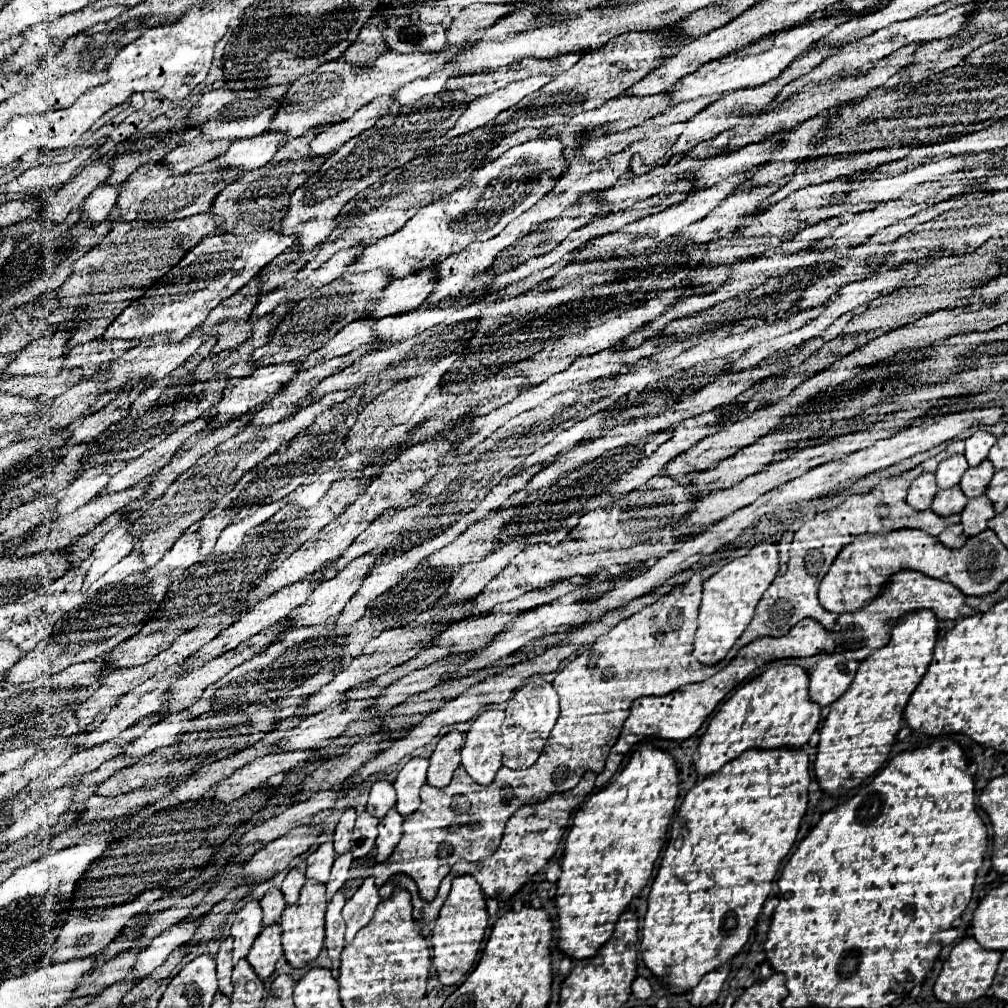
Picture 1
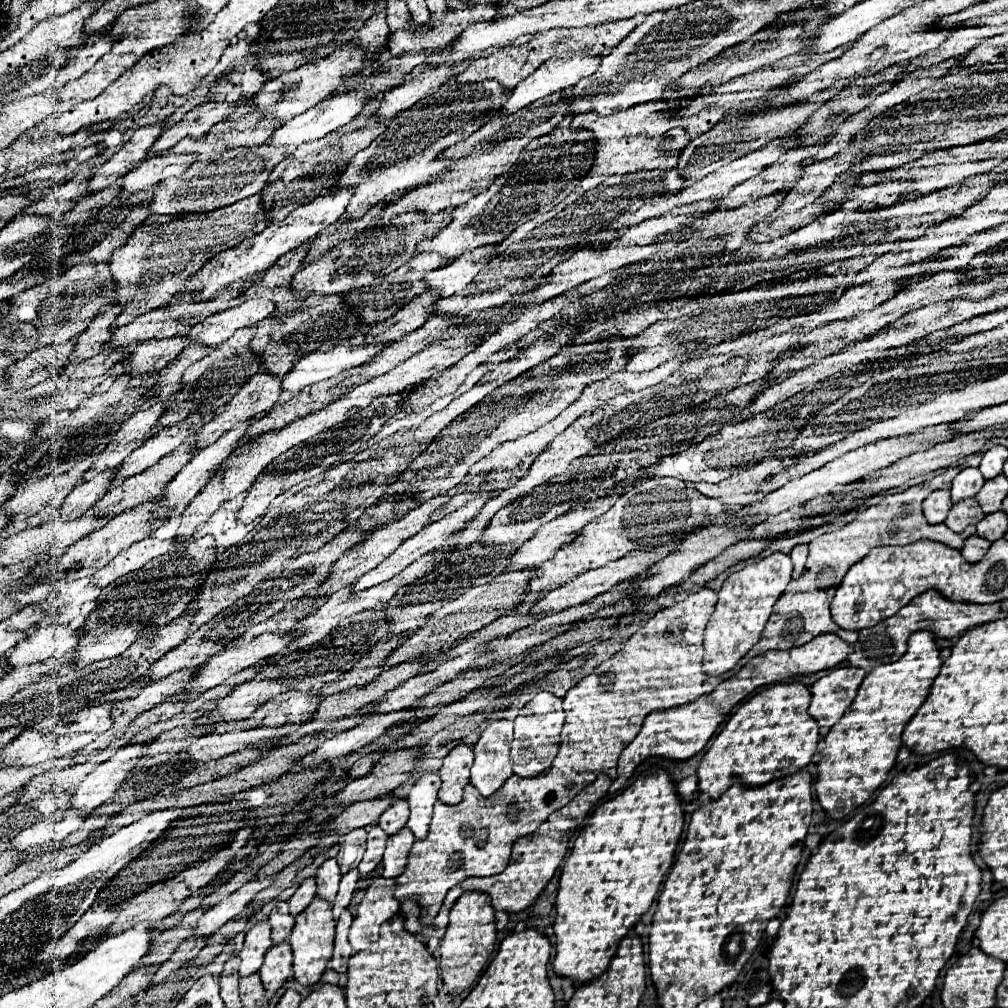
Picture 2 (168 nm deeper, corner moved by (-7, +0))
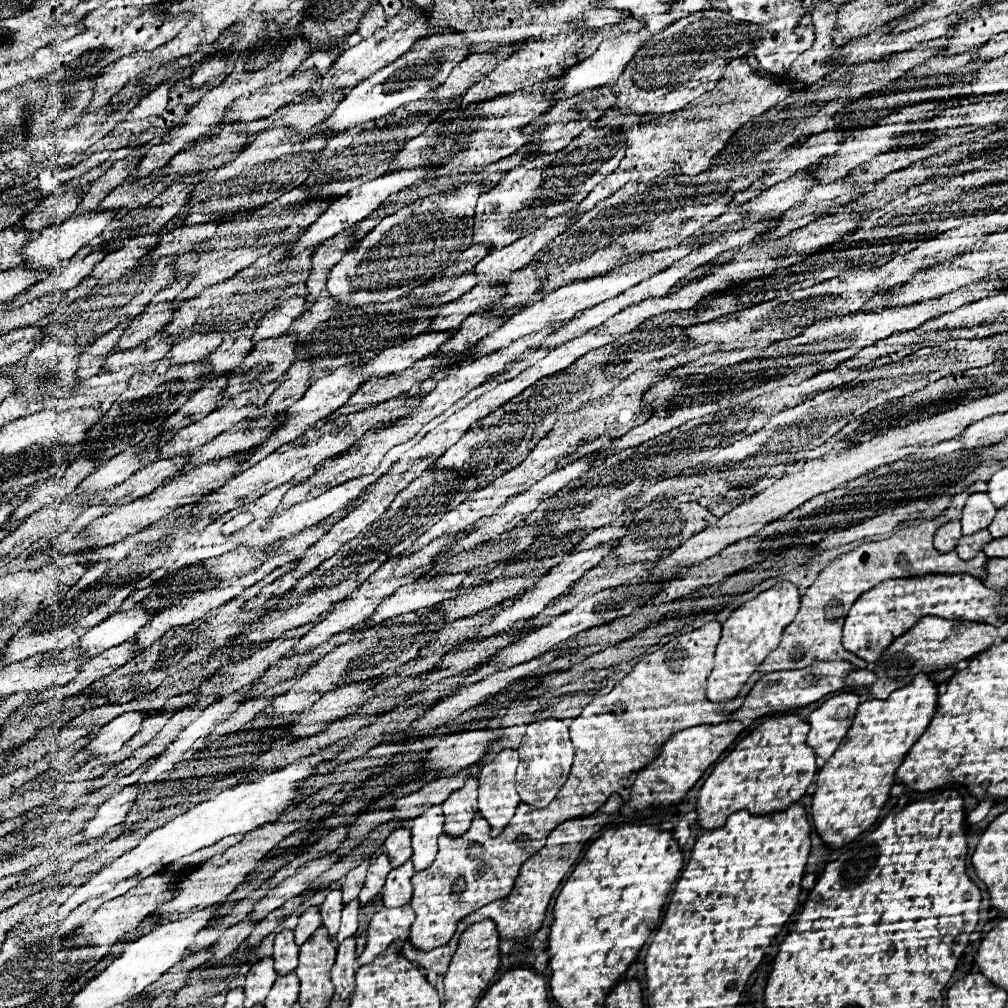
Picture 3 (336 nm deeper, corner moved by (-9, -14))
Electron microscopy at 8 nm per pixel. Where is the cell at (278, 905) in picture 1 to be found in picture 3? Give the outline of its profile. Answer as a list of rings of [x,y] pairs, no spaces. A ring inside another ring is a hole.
[[[281,930],[275,936],[273,944],[273,960],[277,974],[287,974],[297,968],[297,952],[299,946],[293,940],[293,930]]]

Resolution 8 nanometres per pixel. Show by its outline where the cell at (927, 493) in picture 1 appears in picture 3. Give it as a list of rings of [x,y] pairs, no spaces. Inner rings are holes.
[[[949,520],[941,528],[937,528],[933,544],[935,544],[935,548],[939,552],[951,552],[959,538],[961,538],[961,524],[959,524],[959,520]]]

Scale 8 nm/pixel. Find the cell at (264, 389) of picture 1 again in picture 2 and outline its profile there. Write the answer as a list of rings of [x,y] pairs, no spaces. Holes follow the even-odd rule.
[[[359,344],[359,346],[335,346],[329,352],[311,352],[303,356],[295,368],[281,378],[283,390],[295,394],[311,384],[337,376],[343,370],[361,366],[383,352],[387,344]]]

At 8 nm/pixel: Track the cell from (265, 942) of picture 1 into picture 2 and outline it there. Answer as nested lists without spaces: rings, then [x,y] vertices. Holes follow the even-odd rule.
[[[287,942],[273,946],[265,954],[265,962],[259,970],[259,976],[269,994],[275,994],[291,978],[291,966],[293,966],[293,956],[291,956],[291,946]]]

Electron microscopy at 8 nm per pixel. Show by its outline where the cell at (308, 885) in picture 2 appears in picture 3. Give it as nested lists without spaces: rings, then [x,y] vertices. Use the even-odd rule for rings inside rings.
[[[311,906],[307,908],[301,916],[299,916],[299,924],[295,928],[295,942],[297,944],[303,944],[313,932],[315,928],[321,926],[321,914],[319,914],[319,908],[317,906]]]

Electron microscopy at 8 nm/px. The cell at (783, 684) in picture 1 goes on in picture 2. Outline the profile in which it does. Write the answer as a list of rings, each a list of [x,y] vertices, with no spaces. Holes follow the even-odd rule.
[[[793,682],[769,686],[743,702],[737,712],[731,714],[697,768],[699,792],[717,800],[731,788],[733,778],[755,788],[803,770],[811,762],[819,742],[819,724],[815,724],[807,712],[809,700],[809,690],[803,684]]]

